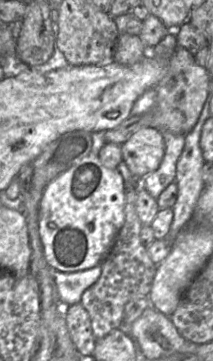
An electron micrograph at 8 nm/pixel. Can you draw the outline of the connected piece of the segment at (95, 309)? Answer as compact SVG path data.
M139 182L125 190L125 221L108 256L100 264L101 275L97 282L82 295L80 304L90 316L92 332L98 341L123 324L127 303L138 298L148 298L157 266L151 261L147 249L140 241L142 223L136 212Z

